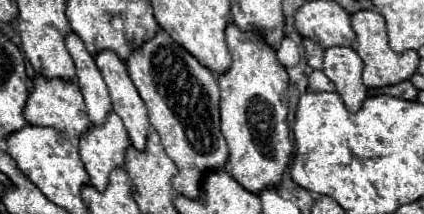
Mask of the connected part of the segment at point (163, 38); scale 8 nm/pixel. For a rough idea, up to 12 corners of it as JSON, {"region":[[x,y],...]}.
{"region":[[164,29],[126,67],[182,195],[224,167],[214,73]]}

